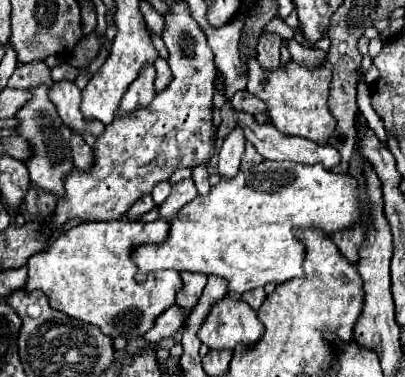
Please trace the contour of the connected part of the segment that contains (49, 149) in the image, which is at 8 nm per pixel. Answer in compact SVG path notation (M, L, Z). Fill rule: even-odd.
M36 87L32 89L32 101L28 101L16 115L20 121L18 133L30 141L34 147L32 159L26 161L26 167L30 171L30 181L46 191L54 191L56 195L64 195L64 175L72 171L72 159L70 159L70 135L72 131L62 123L62 119L56 113L56 107L48 99L48 87Z

